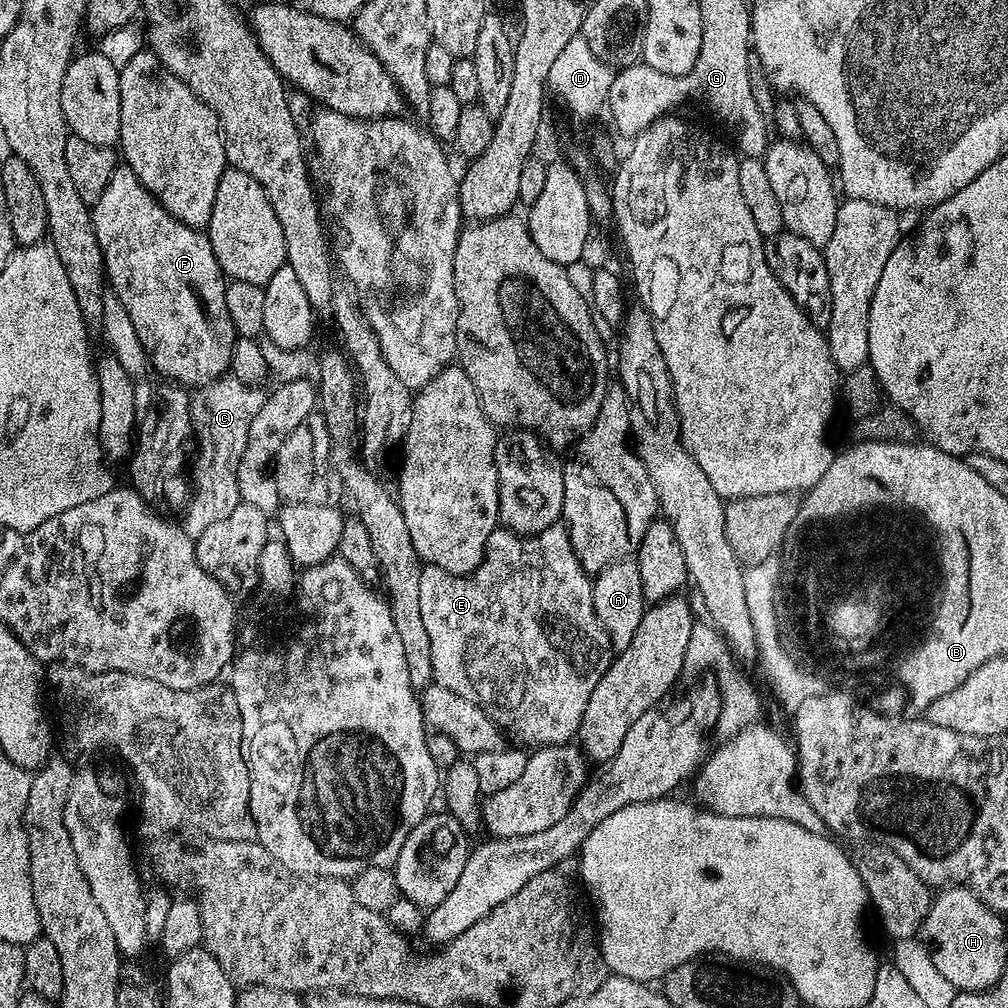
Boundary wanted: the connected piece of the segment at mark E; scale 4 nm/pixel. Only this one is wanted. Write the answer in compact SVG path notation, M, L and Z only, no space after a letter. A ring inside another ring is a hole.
M563 523L551 524L536 536L521 536L503 526L497 526L490 534L484 547L484 557L477 568L468 576L455 576L433 564L424 564L420 599L422 619L426 625L426 635L430 638L430 655L434 661L433 681L446 690L454 690L454 694L462 694L462 698L470 698L474 706L478 706L494 721L513 741L521 745L543 746L546 744L567 744L580 731L582 714L586 714L586 702L590 702L590 694L594 694L594 686L606 674L606 670L614 659L614 649L602 622L598 622L598 614L594 614L594 598L592 597L593 577L585 572L584 567L572 549L568 537L568 529Z

